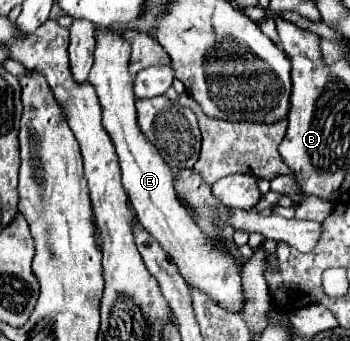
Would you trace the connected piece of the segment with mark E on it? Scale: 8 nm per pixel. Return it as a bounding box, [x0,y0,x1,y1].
[90,27,246,313]

